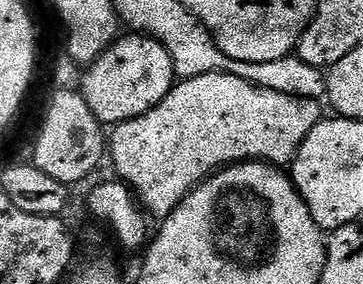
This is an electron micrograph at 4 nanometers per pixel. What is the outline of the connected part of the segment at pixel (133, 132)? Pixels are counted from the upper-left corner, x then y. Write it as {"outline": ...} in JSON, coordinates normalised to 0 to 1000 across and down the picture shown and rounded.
{"outline":[[[628,257],[559,261],[488,285],[427,380],[377,415],[331,430],[303,472],[303,556],[328,623],[361,655],[386,722],[421,771],[449,775],[576,613],[672,560],[793,577],[826,511],[887,426],[884,363],[865,345],[749,320]]]}

